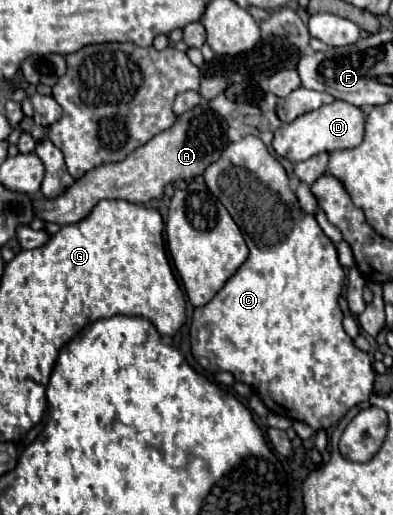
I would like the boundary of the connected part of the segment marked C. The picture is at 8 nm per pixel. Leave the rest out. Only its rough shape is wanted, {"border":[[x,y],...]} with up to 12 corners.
{"border":[[256,135],[204,171],[246,263],[196,361],[314,431],[368,401],[344,269]]}

